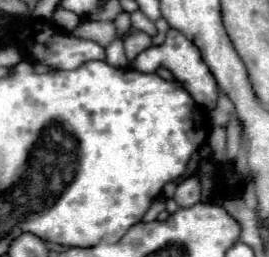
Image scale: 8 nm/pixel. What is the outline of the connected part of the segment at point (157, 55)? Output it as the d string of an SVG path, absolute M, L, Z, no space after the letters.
M169 29L167 37L165 37L165 43L163 45L151 45L149 49L141 51L137 55L137 59L133 61L133 67L141 73L153 73L157 67L167 67L177 81L181 81L185 85L185 89L191 93L191 97L203 107L203 109L215 109L215 103L217 103L217 93L219 93L219 87L217 87L217 81L215 77L211 75L209 67L205 65L205 61L201 59L201 53L199 49L195 47L195 43L191 43L183 33L175 31L175 29Z

